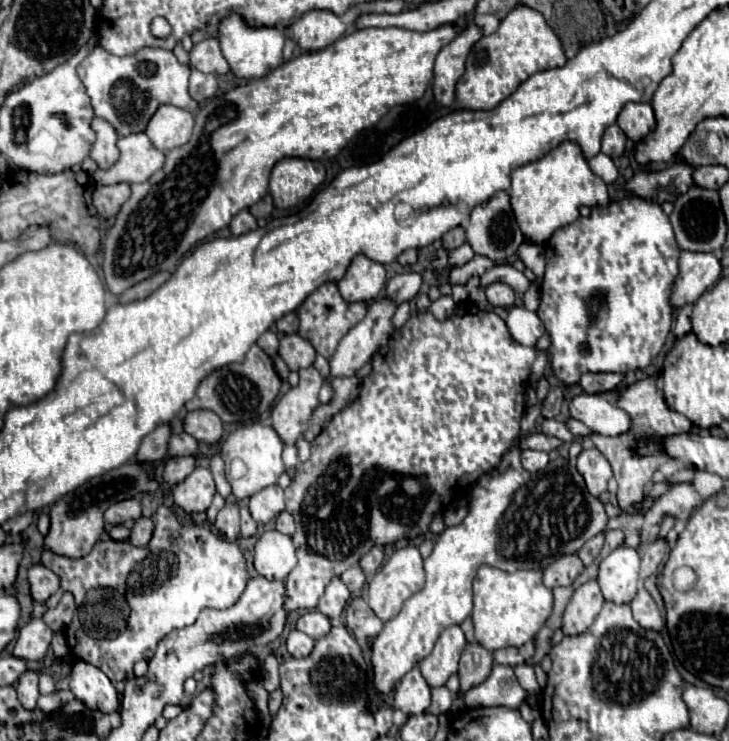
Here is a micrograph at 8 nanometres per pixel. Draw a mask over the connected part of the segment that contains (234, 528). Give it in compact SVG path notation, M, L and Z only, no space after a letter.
M225 504L225 508L217 514L215 528L229 540L235 542L239 538L239 508L235 504Z

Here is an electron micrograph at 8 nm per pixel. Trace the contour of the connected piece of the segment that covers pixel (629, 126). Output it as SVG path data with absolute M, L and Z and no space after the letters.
M627 102L617 118L619 128L633 140L643 140L655 128L653 108L647 102Z

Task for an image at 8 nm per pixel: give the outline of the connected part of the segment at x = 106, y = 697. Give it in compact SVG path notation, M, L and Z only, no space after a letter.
M75 662L71 670L71 692L91 710L99 710L103 714L117 712L119 698L111 680L89 662Z

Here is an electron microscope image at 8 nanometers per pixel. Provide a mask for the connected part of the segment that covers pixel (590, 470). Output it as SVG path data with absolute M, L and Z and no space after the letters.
M597 448L583 450L577 456L577 470L585 478L587 490L593 496L601 496L603 492L607 492L607 482L613 476L613 472L611 472L609 462L605 460L605 456Z

